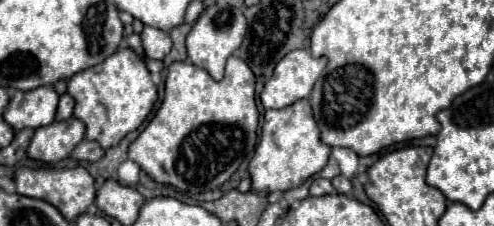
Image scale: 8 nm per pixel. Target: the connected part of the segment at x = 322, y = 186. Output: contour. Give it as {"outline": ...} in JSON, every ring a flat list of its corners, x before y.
{"outline":[[315,178,311,182,311,188,309,188,311,196,325,196,325,194,333,194,335,188,331,184,331,180,325,180,325,178]]}

